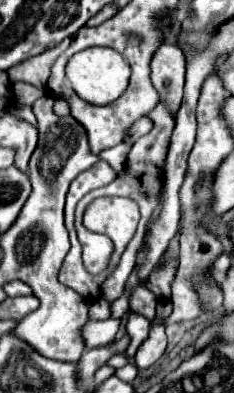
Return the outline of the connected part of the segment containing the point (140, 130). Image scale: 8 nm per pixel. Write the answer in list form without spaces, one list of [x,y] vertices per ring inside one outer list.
[[[140,117],[134,125],[132,125],[132,129],[124,135],[124,143],[128,143],[128,145],[132,145],[138,137],[142,137],[142,135],[146,135],[148,131],[152,129],[152,121],[148,119],[148,117]]]

